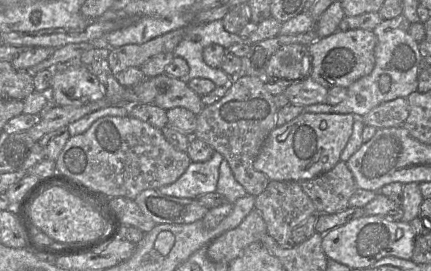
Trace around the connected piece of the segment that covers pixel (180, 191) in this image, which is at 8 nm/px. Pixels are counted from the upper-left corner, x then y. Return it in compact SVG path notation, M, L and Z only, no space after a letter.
M216 151L206 162L191 162L186 171L174 183L158 190L167 196L196 198L216 191L219 166L224 158Z

